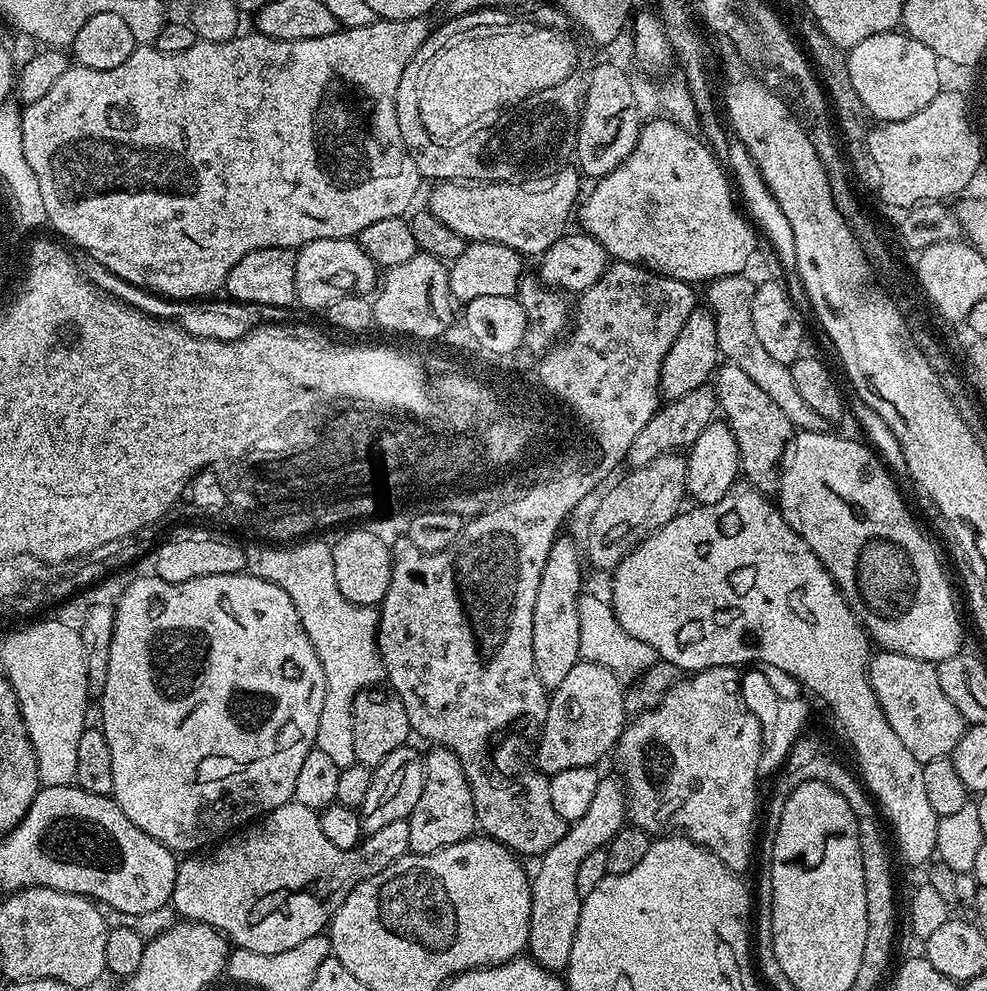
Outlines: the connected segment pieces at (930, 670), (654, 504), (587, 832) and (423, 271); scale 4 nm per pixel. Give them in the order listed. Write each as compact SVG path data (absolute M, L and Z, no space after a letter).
M880 650L877 653L871 657L868 666L868 681L902 746L914 754L920 765L951 757L964 737L966 721L958 714L958 706L942 694L936 664L931 660L910 658L901 652Z
M667 452L664 456L659 456L658 458L654 458L654 462L646 462L646 466L642 466L641 468L632 468L628 470L628 473L625 474L624 477L621 478L620 481L617 482L616 485L613 486L612 489L609 490L608 493L605 494L604 497L600 500L600 505L597 506L596 509L592 512L592 521L588 524L588 552L586 548L586 556L592 559L592 564L596 568L609 568L609 570L615 569L616 566L620 563L621 560L624 559L625 556L628 555L630 549L639 541L641 538L645 536L651 536L653 532L656 532L659 528L664 526L666 522L670 522L678 513L681 511L682 505L680 503L683 500L686 500L686 493L688 487L686 486L686 470L688 469L687 459L683 455L677 454L676 452Z
M608 778L601 779L598 794L594 794L594 802L590 802L590 810L574 821L560 842L539 857L536 876L534 872L530 880L532 909L527 951L531 959L548 972L563 973L568 966L570 950L574 950L582 903L582 897L578 894L578 866L582 866L582 858L594 850L604 848L625 824L626 800L617 781L615 784Z
M417 251L410 262L387 269L385 278L374 296L372 309L376 315L375 323L381 324L388 332L401 332L404 336L421 336L432 340L440 336L452 324L452 291L448 277L449 265L431 256L429 252Z

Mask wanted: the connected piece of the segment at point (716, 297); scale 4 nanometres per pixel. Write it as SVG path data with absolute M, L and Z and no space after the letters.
M747 275L723 276L711 281L707 285L708 301L707 307L714 318L714 326L718 334L718 346L721 357L727 363L738 366L750 378L753 378L763 391L782 410L786 418L790 419L792 426L801 431L819 431L825 427L826 421L812 410L804 398L803 391L792 374L793 369L784 363L777 362L759 341L755 333L753 322L753 294L755 292L755 281L746 278Z

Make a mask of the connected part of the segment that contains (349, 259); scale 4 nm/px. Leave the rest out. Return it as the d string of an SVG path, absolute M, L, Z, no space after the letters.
M322 238L309 244L301 244L296 252L294 270L294 286L299 307L323 309L331 300L371 293L378 284L376 272L378 273L378 265L368 256L359 239Z

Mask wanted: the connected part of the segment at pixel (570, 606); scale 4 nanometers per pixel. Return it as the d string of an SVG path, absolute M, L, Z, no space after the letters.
M566 534L561 535L559 539L554 540L553 548L550 550L550 556L546 558L544 563L544 569L542 570L542 578L540 579L540 585L538 586L538 598L534 602L534 666L536 667L536 673L538 678L542 682L542 686L545 690L551 690L562 686L562 678L566 678L566 674L570 674L570 670L574 670L574 666L579 664L582 657L579 650L579 600L582 595L582 589L580 589L580 556L582 560L582 552L576 549L576 544Z

